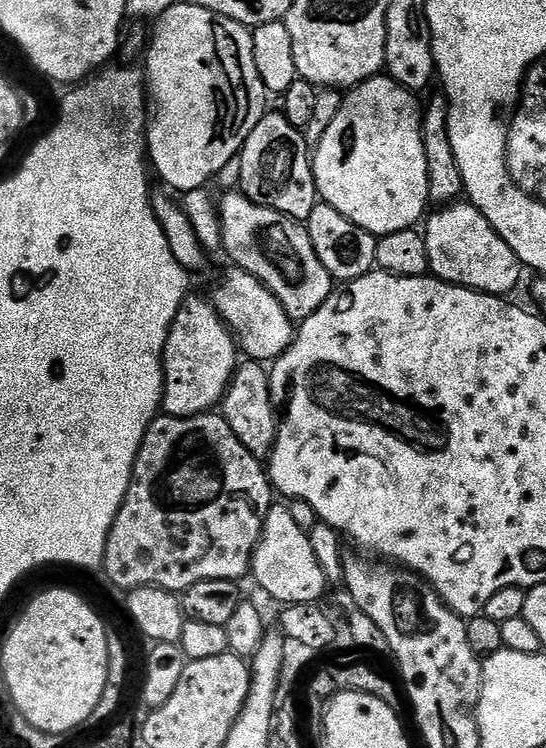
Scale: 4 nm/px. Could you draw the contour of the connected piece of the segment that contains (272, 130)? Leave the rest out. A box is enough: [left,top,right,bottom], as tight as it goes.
[238,110,318,222]

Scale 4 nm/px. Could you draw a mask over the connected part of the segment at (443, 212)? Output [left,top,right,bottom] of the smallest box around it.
[423,202,521,297]

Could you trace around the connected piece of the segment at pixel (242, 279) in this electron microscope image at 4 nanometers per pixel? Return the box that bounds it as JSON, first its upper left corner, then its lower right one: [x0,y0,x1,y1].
[210,266,296,364]

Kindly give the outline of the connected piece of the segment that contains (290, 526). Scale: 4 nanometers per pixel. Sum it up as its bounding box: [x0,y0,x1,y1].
[250,503,330,606]

